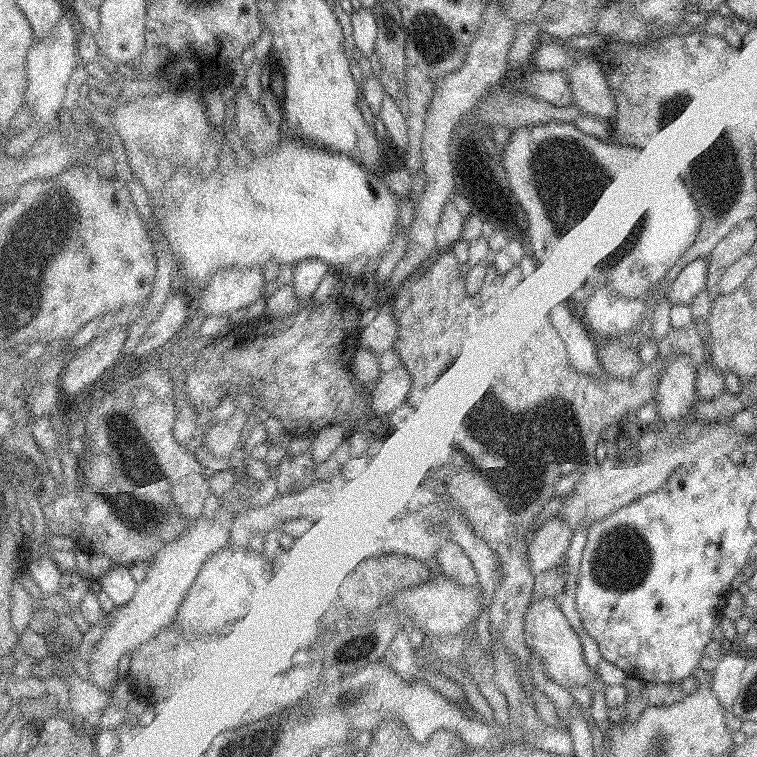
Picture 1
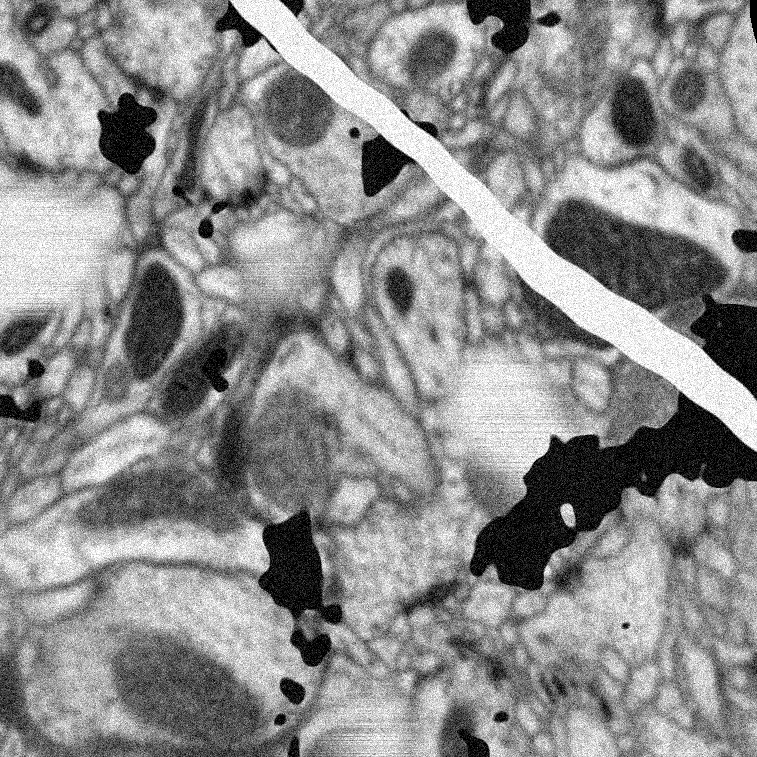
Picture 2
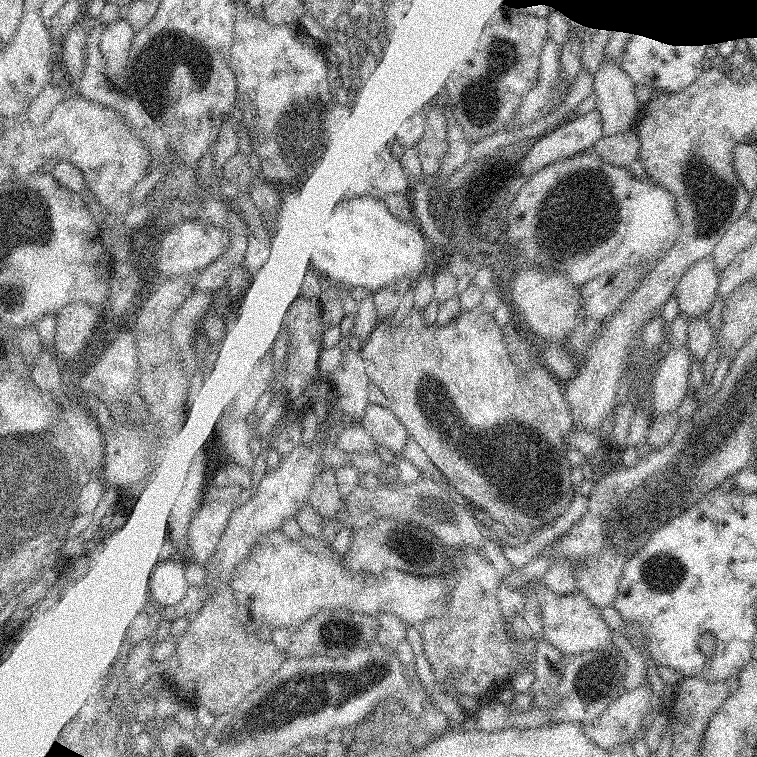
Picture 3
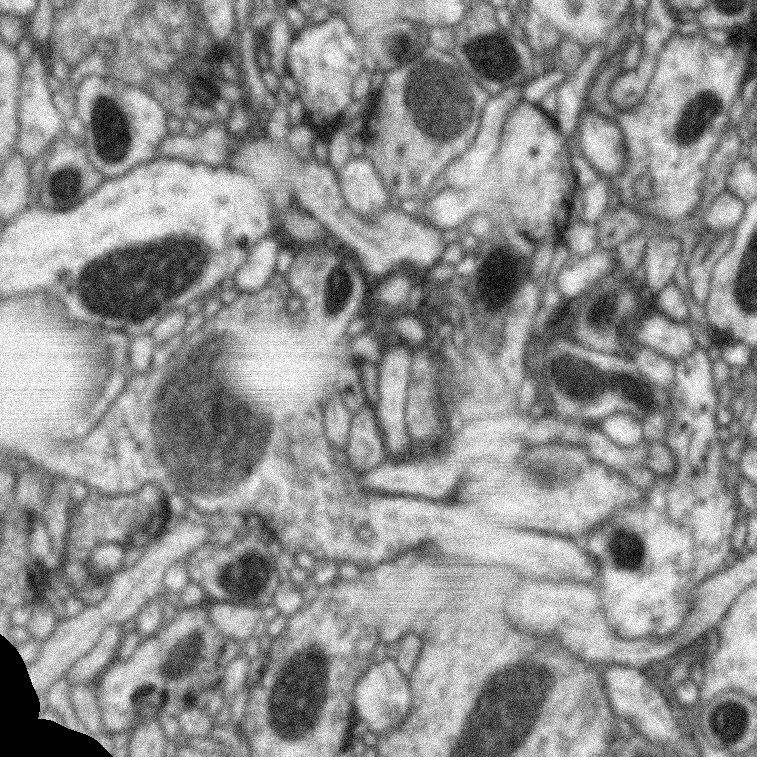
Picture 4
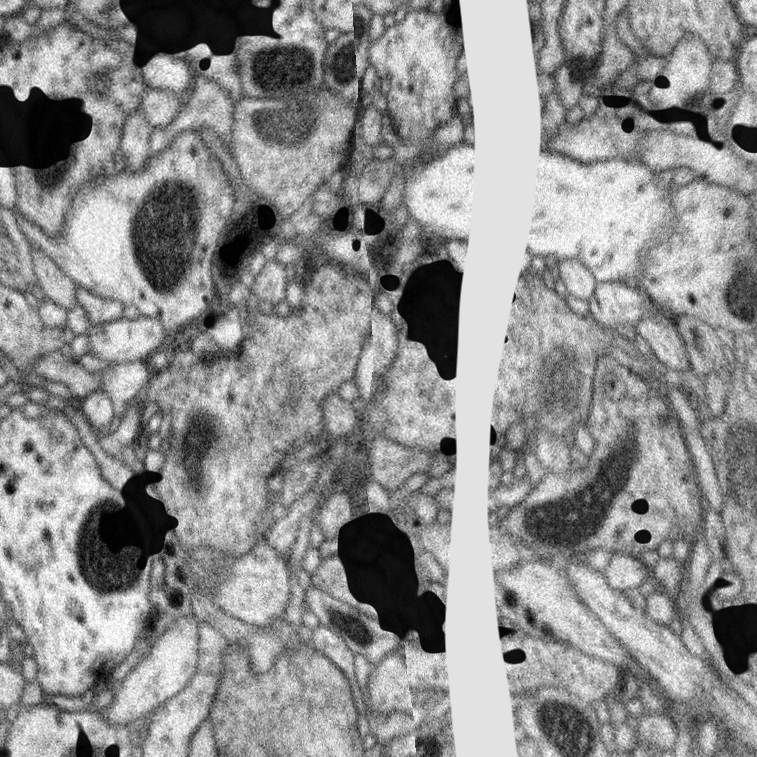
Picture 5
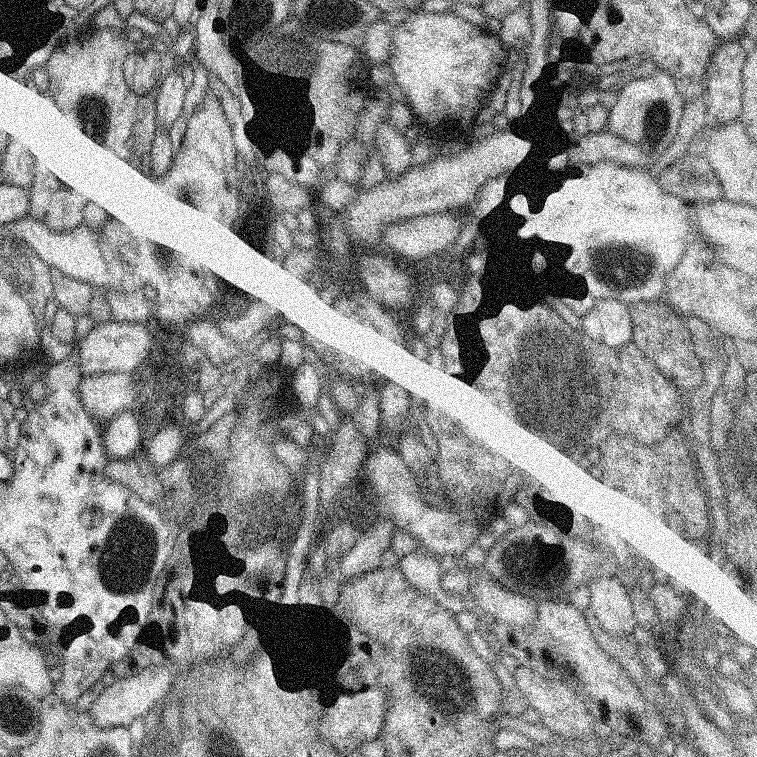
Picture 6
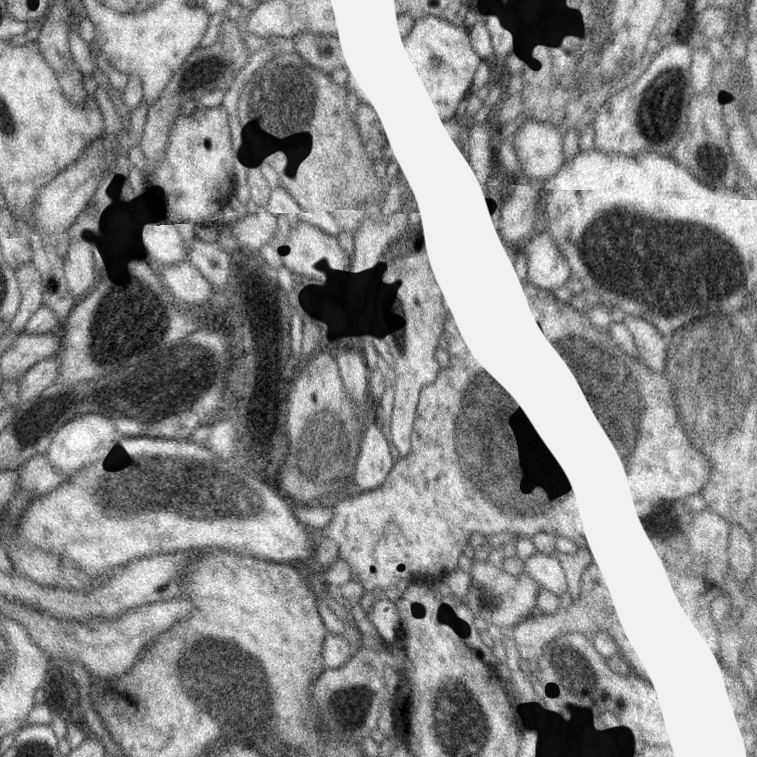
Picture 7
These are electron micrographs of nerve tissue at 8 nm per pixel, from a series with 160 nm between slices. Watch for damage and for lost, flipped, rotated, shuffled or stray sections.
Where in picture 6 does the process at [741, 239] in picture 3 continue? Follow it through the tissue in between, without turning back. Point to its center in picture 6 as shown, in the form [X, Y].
[74, 298]

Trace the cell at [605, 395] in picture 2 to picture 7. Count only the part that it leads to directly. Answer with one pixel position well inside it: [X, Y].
[652, 349]

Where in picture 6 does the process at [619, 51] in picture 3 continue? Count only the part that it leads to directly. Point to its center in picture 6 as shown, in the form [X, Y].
[182, 8]

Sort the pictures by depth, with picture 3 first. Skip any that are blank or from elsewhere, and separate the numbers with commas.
3, 1, 5, 6, 4, 7, 2

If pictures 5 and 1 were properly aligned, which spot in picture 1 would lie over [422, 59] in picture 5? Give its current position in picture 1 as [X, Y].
[319, 39]

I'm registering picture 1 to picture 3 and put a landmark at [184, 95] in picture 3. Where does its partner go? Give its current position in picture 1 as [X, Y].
[201, 47]

